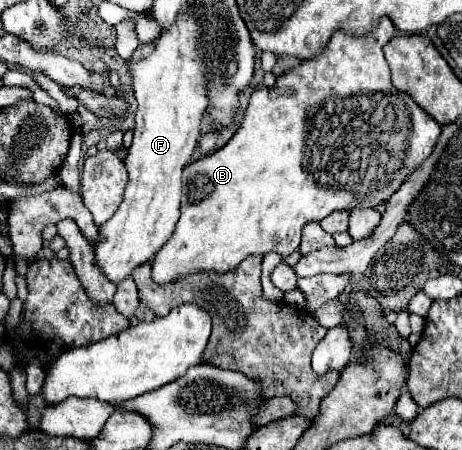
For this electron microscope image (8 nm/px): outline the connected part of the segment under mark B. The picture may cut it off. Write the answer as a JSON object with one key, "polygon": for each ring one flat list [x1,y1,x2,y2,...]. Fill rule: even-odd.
{"polygon":[[384,16,378,24,378,28,370,34,370,36,348,36,344,32,336,32,330,40,330,44,326,46,326,50,316,56,314,60,306,60,302,62,298,68,290,70,288,74,280,76,276,80,274,88,258,88,252,96,250,96,250,104,244,112,244,120,242,126,238,128,238,132,232,136,232,140,222,146,218,152,196,160,192,164,188,164,182,172,182,206,180,206,180,220,176,224,174,234,170,236,170,240,162,246,162,250,154,256,154,264,152,264,152,278,154,282,162,284,162,282,174,282,176,278,184,278,186,274,192,272,202,272,202,270,212,270,212,272,228,272,234,270,244,258,248,256,266,256,270,252,278,252,282,256,290,256,294,250,298,250,300,246,300,230,306,222,310,220,322,220,326,218,330,212,334,210,350,210,352,208,374,208,380,202,386,202,406,180,408,174,412,174,434,150,438,136,442,132,442,126,438,122,434,122,430,118,430,114,426,114,408,94,402,94,400,90,396,90,390,82,390,70,388,64,384,60,382,48,386,46,386,42,390,42,396,36,396,26,394,22]]}

